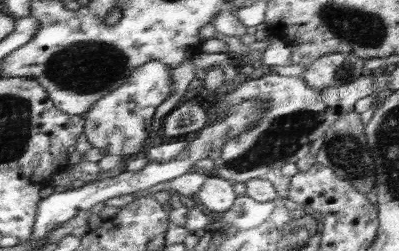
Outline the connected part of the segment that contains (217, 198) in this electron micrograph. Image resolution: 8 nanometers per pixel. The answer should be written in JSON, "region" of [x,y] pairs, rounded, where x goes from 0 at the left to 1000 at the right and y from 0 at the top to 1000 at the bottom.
{"region":[[[524,697],[486,789],[496,813],[509,809],[519,833],[526,833],[534,861],[556,853],[586,813],[594,785],[584,733],[586,725]]]}

